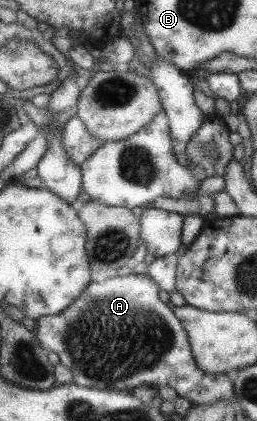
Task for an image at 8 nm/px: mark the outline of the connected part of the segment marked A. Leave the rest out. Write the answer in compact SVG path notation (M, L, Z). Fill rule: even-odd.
M129 273L129 275L123 275L123 277L119 277L119 275L115 275L115 277L111 277L111 279L105 279L103 281L91 281L81 293L79 293L79 297L67 307L67 309L63 309L61 313L57 313L57 315L45 315L43 317L39 317L37 319L37 326L33 330L35 333L35 338L39 340L39 344L47 349L49 352L54 352L58 355L61 365L65 365L71 369L71 373L73 373L73 379L77 385L86 388L95 388L95 389L104 389L104 390L117 390L117 391L132 391L135 387L139 387L143 384L149 384L153 386L162 387L164 385L169 385L177 391L179 396L182 396L192 403L195 404L214 404L221 400L236 400L235 398L235 385L233 385L233 378L229 374L209 374L199 366L197 366L197 362L195 362L195 358L193 358L193 352L191 351L191 344L189 343L189 334L185 333L185 328L183 328L183 324L181 324L181 320L177 318L174 314L173 306L170 303L165 303L159 297L159 292L161 287L157 285L157 282L149 275L149 274L139 274L139 273Z

